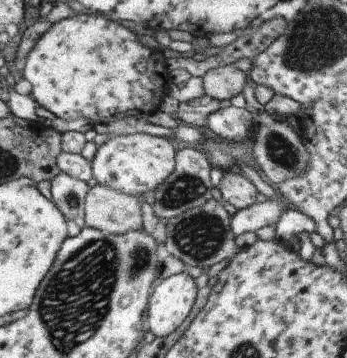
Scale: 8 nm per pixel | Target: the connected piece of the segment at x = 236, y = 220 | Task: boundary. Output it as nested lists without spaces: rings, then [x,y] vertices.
[[[281,197],[259,201],[259,203],[250,205],[248,208],[237,210],[230,217],[230,230],[236,236],[240,233],[253,232],[265,225],[275,226],[275,223],[279,221],[279,215],[288,208]]]

